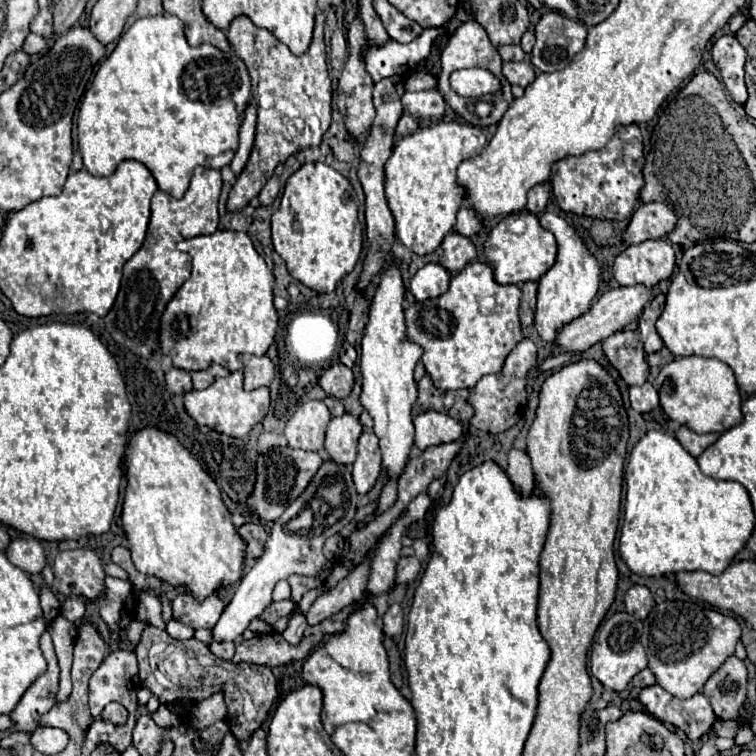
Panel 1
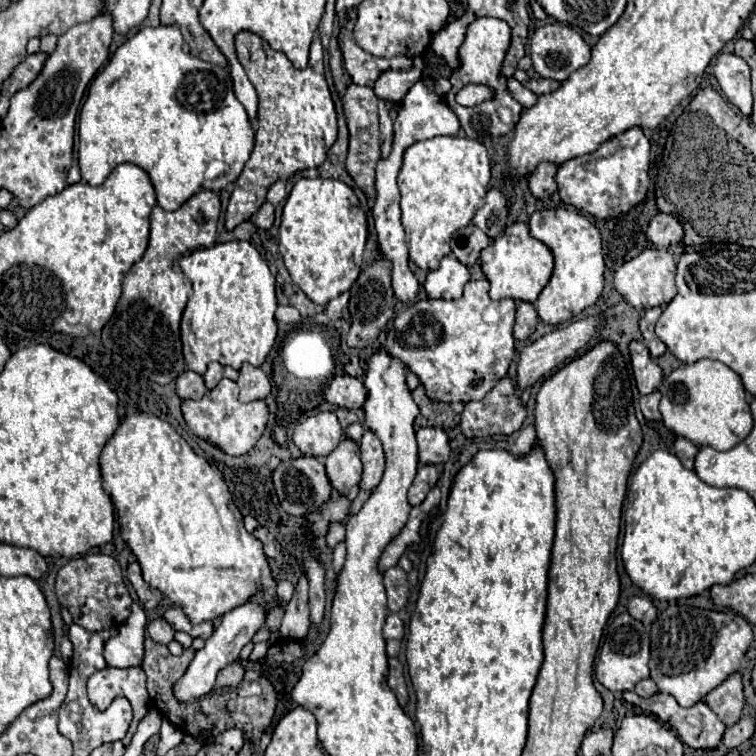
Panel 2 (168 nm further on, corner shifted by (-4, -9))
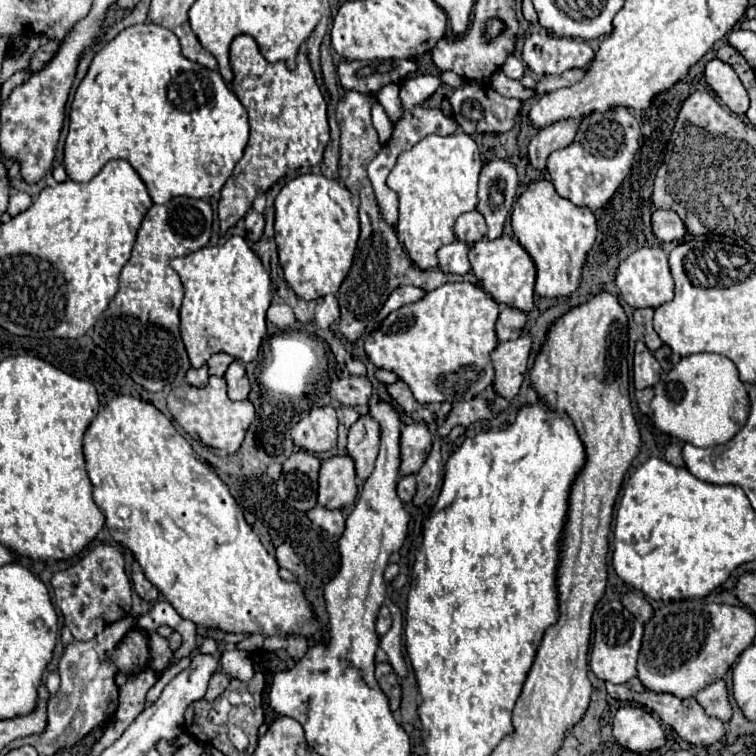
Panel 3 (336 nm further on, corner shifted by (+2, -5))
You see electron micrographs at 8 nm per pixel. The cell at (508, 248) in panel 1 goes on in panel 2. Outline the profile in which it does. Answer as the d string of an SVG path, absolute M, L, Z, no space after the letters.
M513 223L511 227L507 227L501 237L497 237L489 247L481 251L479 261L481 261L481 271L485 273L491 285L489 291L491 299L513 299L513 301L535 303L553 273L551 251L541 241L529 235L525 223Z

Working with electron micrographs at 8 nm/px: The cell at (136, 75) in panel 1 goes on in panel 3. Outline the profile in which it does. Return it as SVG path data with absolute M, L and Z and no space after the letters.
M141 23L141 25L133 25L133 27L123 29L113 41L109 41L93 57L85 79L77 87L75 97L73 97L73 103L71 103L71 113L69 113L69 133L67 133L67 141L65 141L65 171L67 171L69 179L73 179L73 181L91 181L103 169L103 165L107 161L111 161L111 159L125 159L125 161L129 161L133 165L133 169L145 181L153 203L165 205L173 197L179 197L179 195L203 199L203 197L211 197L213 193L217 193L225 185L225 181L231 177L233 167L243 157L247 139L249 139L247 111L241 105L241 101L237 99L237 95L233 93L233 89L223 81L223 77L217 71L203 69L197 63L193 63L187 57L183 57L181 47L179 47L179 39L177 39L177 35L171 29L165 29L165 27L155 25L155 23Z

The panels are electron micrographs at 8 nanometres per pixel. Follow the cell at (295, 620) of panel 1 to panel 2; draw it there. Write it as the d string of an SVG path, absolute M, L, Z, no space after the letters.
M301 573L297 579L295 595L293 599L285 605L285 615L281 621L281 637L291 639L291 641L301 641L307 631L309 631L309 603L307 603L307 591L309 583L307 577Z

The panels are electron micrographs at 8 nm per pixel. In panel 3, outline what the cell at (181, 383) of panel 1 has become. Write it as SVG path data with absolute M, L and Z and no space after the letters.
M203 365L203 367L199 367L199 369L189 369L187 375L185 375L185 379L187 379L187 383L193 385L193 387L205 387L205 383L207 383L207 379L209 379L207 367Z

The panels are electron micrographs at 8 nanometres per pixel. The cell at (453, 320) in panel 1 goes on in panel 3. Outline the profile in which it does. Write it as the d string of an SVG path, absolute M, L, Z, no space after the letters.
M461 281L461 283L445 283L421 297L415 303L403 305L401 309L387 315L387 319L365 337L365 351L375 367L389 369L405 381L413 397L421 403L435 401L457 401L457 399L473 399L481 391L485 391L495 377L495 367L491 361L491 351L499 345L495 323L499 317L499 303L487 295L479 285Z

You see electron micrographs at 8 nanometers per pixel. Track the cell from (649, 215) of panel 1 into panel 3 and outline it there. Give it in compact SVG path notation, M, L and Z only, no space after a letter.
M653 211L651 215L651 225L653 225L653 233L659 241L681 241L683 235L687 233L683 221L679 219L679 215L675 211Z

